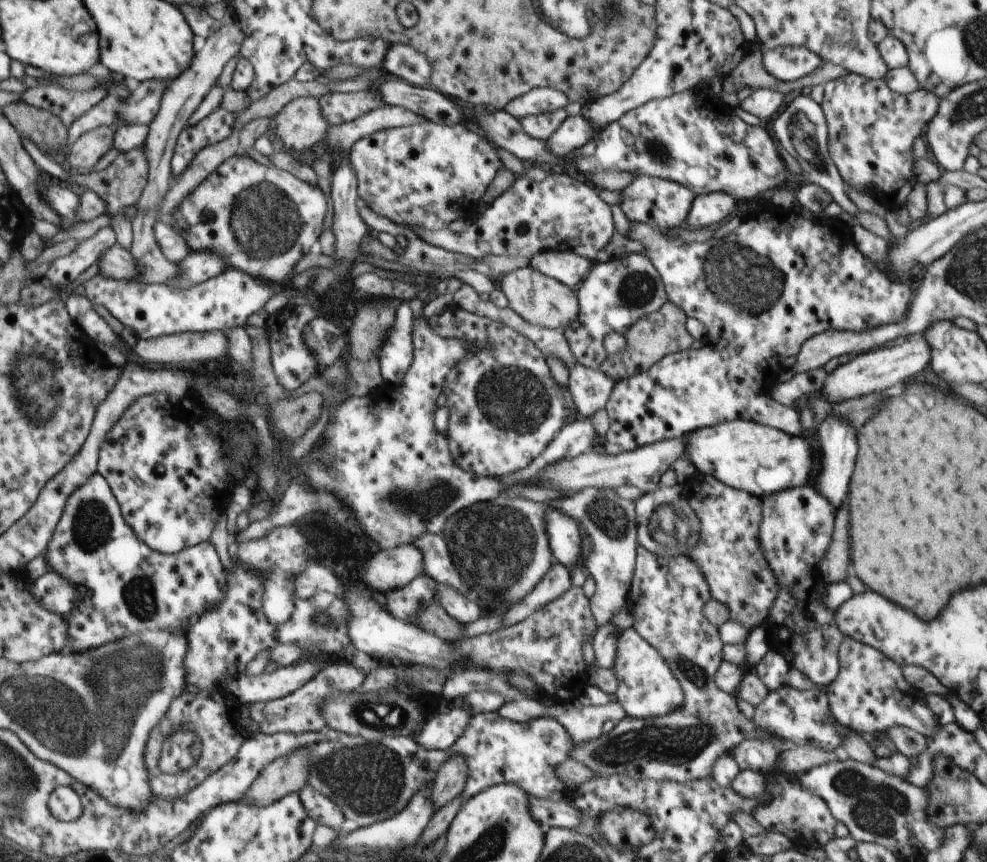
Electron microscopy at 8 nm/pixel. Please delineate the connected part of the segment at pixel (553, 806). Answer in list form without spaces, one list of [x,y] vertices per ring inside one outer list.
[[[529,795],[529,809],[531,817],[538,821],[541,826],[562,827],[567,829],[576,829],[581,823],[581,812],[566,804],[563,799],[558,802],[552,802],[546,799],[539,799]]]

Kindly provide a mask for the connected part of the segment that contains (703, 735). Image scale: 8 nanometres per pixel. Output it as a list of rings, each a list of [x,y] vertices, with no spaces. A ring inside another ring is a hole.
[[[638,544],[626,607],[635,617],[633,626],[636,632],[662,655],[680,683],[684,695],[682,707],[665,716],[651,719],[637,719],[626,715],[610,732],[602,732],[595,739],[590,739],[581,745],[572,741],[573,750],[570,749],[568,759],[584,764],[596,777],[622,773],[636,780],[654,779],[685,783],[712,777],[711,772],[716,760],[732,751],[743,740],[770,741],[780,750],[785,748],[782,740],[769,735],[757,727],[752,719],[746,718],[737,705],[737,698],[718,688],[715,674],[723,661],[724,644],[719,635],[719,627],[708,622],[703,615],[703,606],[710,598],[708,584],[701,570],[690,557],[674,551],[671,557],[663,558]]]

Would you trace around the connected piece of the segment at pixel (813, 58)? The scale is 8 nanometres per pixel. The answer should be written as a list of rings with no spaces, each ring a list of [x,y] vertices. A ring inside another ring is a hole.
[[[785,46],[763,50],[764,68],[781,81],[795,81],[816,70],[823,59],[805,46]]]

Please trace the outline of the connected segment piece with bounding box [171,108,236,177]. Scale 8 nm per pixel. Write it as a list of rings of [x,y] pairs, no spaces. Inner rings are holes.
[[[218,108],[196,124],[184,127],[177,138],[175,153],[171,160],[173,176],[186,170],[192,159],[204,147],[208,145],[217,147],[224,139],[227,139],[233,133],[235,116],[235,113]]]

